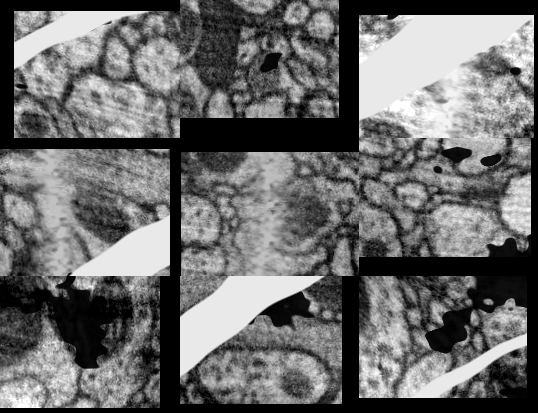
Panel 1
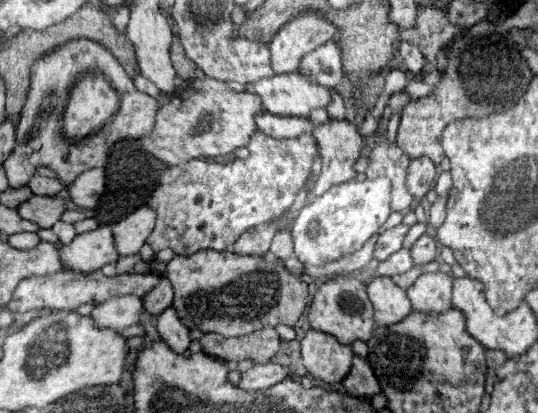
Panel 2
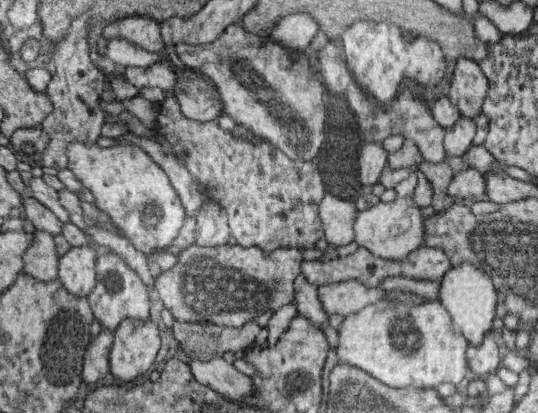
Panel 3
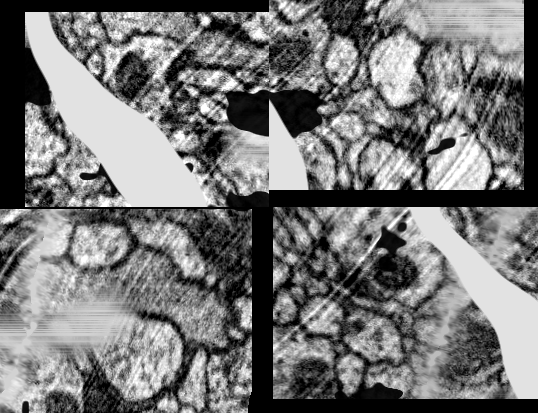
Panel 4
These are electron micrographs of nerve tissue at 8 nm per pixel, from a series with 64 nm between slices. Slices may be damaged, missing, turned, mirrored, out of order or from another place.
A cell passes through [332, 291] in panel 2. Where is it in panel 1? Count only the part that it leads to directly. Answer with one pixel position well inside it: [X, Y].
[193, 220]

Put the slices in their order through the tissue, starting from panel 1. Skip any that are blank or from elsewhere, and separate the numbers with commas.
1, 4, 3, 2

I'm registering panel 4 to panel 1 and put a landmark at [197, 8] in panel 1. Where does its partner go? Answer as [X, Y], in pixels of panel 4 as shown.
[84, 396]

